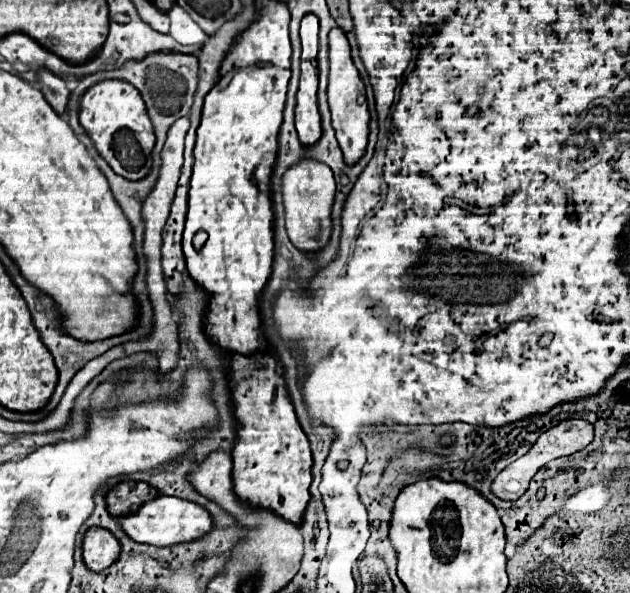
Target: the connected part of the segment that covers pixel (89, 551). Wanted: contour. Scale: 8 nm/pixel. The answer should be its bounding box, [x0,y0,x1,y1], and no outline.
[83,528,121,572]

